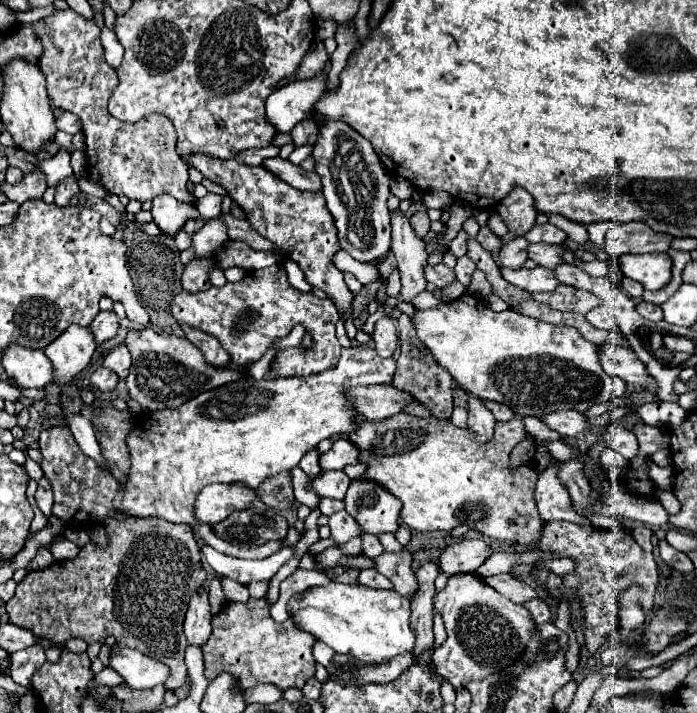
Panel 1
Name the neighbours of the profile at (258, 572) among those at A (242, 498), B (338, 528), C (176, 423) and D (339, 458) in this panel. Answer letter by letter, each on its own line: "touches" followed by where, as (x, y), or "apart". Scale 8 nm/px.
A: apart
B: apart
C: touches (235, 556)
D: apart

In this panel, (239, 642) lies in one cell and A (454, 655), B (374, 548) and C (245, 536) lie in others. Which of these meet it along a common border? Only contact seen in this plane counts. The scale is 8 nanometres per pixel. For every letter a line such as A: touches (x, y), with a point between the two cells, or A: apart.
A: apart
B: apart
C: apart

